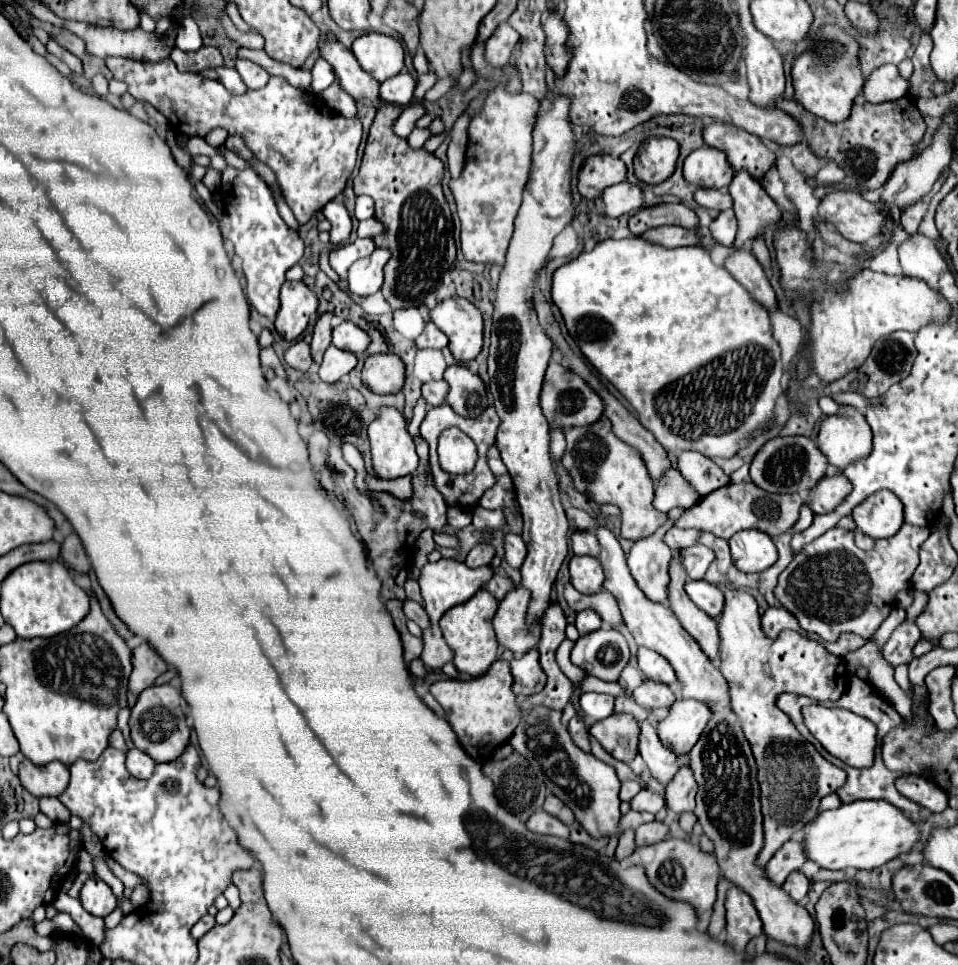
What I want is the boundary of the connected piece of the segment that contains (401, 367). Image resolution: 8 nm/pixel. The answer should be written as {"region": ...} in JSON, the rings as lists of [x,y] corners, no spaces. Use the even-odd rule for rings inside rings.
{"region":[[[397,354],[367,356],[361,380],[375,394],[395,394],[405,384],[405,364]]]}

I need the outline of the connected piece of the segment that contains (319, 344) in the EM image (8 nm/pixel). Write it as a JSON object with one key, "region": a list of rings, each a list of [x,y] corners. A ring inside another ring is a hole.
{"region":[[[323,314],[319,316],[315,330],[313,330],[313,342],[311,342],[311,356],[315,364],[321,364],[323,352],[331,344],[331,318],[333,314]]]}

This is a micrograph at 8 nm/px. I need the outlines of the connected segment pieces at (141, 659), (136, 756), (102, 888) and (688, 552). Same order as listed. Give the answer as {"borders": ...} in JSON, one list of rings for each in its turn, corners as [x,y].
{"borders":[[[[143,642],[133,650],[133,672],[129,678],[129,690],[143,692],[145,688],[153,686],[155,678],[167,672],[169,664],[159,656],[159,652],[149,644]]],[[[131,748],[127,752],[127,770],[135,776],[135,778],[151,778],[153,776],[153,770],[155,770],[155,762],[145,756],[145,752],[137,750],[137,748]]],[[[89,878],[85,882],[85,886],[81,888],[79,898],[83,902],[83,908],[99,918],[105,918],[107,914],[111,914],[119,904],[115,894],[111,892],[111,888],[99,878]]],[[[695,544],[691,548],[683,548],[679,554],[679,562],[685,568],[687,576],[691,576],[691,580],[701,580],[707,572],[707,566],[713,562],[713,552],[701,544]]]]}

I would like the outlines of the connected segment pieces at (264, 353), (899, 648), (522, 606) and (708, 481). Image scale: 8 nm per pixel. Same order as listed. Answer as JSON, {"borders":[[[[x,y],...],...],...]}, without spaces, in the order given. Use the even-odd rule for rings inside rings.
{"borders":[[[[272,347],[261,349],[260,360],[264,368],[272,368],[275,370],[275,374],[277,374],[277,376],[281,376],[283,380],[287,380],[287,372],[285,372],[285,368],[281,366],[281,361]]],[[[903,622],[893,634],[891,638],[885,642],[883,646],[883,656],[891,666],[899,666],[899,664],[909,664],[913,658],[913,646],[917,644],[917,640],[921,638],[919,630],[915,628],[915,624]]],[[[517,586],[499,602],[499,610],[493,618],[493,630],[497,634],[497,642],[511,652],[525,654],[537,644],[533,632],[525,624],[527,604],[529,604],[529,590]]],[[[687,450],[679,456],[679,470],[683,478],[701,494],[707,496],[709,492],[725,486],[729,482],[729,476],[723,474],[723,470],[709,458],[705,458],[699,452]]]]}

